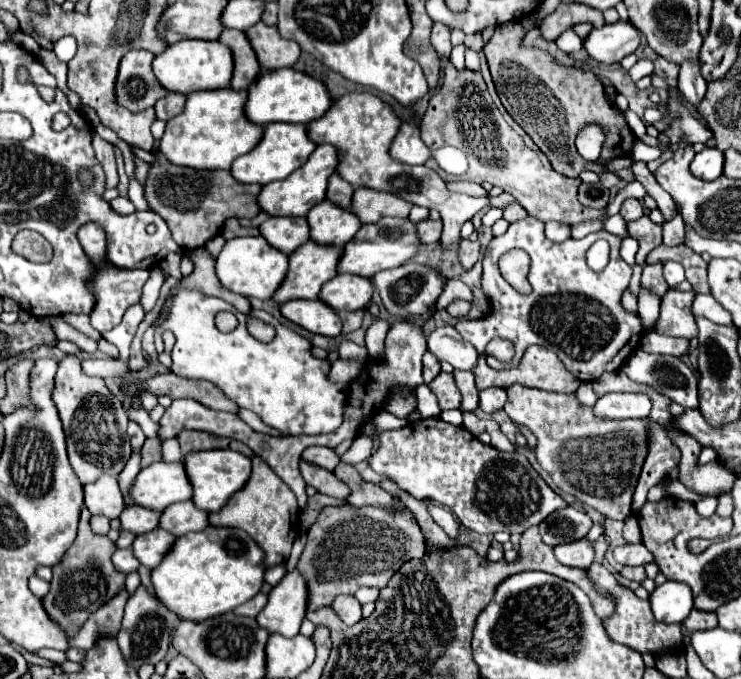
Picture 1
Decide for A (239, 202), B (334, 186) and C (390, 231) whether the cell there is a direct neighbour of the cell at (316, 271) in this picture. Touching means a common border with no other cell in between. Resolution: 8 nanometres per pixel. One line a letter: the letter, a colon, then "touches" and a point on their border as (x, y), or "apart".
A: apart
B: apart
C: touches (337, 261)

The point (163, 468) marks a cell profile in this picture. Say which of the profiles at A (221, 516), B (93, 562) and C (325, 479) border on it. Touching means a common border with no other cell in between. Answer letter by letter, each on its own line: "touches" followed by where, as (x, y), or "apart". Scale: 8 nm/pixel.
A: apart
B: apart
C: apart

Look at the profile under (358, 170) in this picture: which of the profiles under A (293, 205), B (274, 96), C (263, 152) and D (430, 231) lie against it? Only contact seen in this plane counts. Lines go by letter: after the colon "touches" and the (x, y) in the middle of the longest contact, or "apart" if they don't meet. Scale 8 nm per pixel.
A: touches (335, 150)
B: touches (321, 116)
C: touches (309, 137)
D: touches (441, 230)

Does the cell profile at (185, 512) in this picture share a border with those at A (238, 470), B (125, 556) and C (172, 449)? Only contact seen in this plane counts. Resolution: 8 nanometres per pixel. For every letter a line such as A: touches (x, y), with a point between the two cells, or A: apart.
A: touches (199, 508)
B: apart
C: apart

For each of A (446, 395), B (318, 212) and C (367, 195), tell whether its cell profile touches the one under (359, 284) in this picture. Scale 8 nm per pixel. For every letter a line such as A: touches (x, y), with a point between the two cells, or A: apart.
A: apart
B: apart
C: apart

